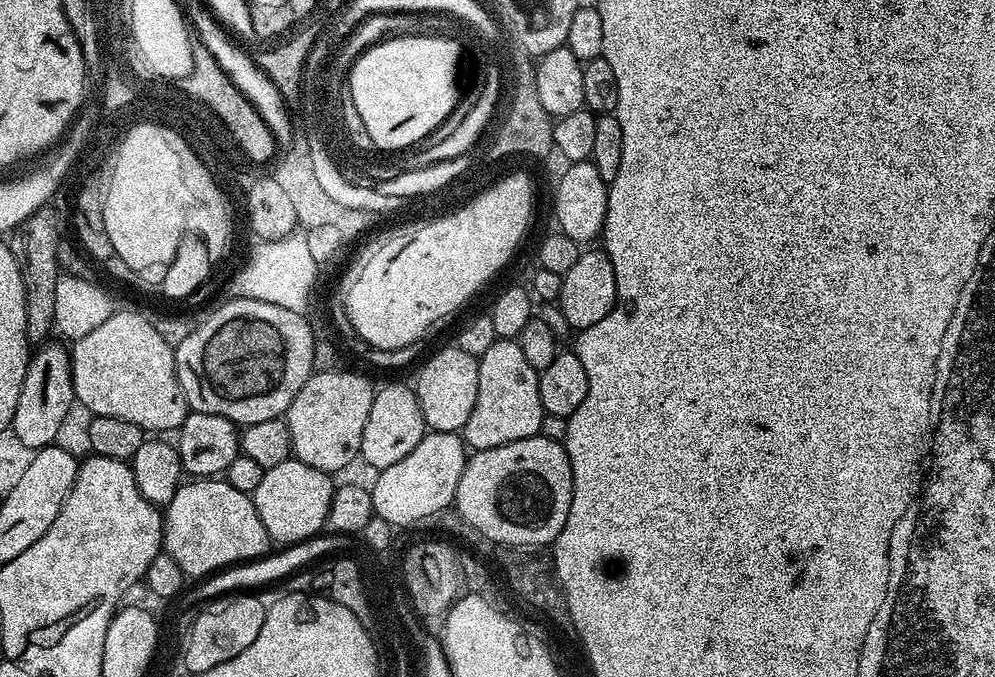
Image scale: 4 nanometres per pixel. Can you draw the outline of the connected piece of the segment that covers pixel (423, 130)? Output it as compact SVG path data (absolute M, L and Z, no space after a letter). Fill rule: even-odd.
M444 34L396 36L385 38L365 49L352 61L347 80L355 106L354 116L358 124L366 128L377 149L385 148L388 152L396 152L399 148L408 148L420 139L428 138L433 130L447 119L458 101L456 63L460 60L460 52L461 45Z

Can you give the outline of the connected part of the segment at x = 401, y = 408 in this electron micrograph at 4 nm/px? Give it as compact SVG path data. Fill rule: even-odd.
M388 384L385 388L377 387L372 397L370 406L370 418L366 418L366 430L362 430L362 446L360 447L359 459L365 460L373 470L389 468L394 466L394 462L402 462L418 442L422 442L426 431L424 415L420 409L420 403L416 397L415 391L404 384Z

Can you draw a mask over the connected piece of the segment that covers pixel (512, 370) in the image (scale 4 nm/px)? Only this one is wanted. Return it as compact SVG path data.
M498 338L486 354L479 358L478 398L470 418L462 429L462 439L469 449L481 452L494 446L506 446L522 438L540 435L540 427L545 418L542 398L538 394L540 377L526 362L523 347L515 339Z

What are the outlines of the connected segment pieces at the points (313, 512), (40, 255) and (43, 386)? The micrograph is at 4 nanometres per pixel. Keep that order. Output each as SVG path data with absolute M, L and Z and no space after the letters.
M295 458L264 469L262 483L250 495L258 510L258 518L262 518L262 526L266 526L269 541L276 543L277 540L277 545L289 546L315 537L328 522L334 487L332 480L329 473L306 466L306 462Z
M48 206L38 209L6 236L8 249L10 254L14 254L14 262L18 262L22 286L26 290L26 334L28 343L32 346L43 345L51 337L48 335L53 335L56 323L54 290L62 275L62 238L60 238L60 220L50 209Z
M45 343L39 350L31 353L26 378L22 382L22 394L18 394L18 406L14 410L10 429L18 441L31 450L55 445L59 427L76 400L69 349L63 343L52 343Z

